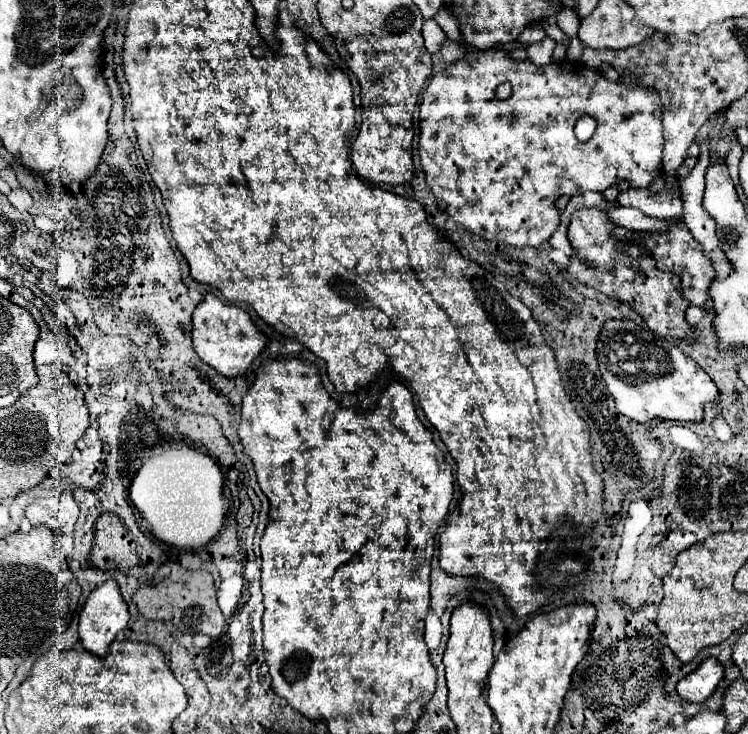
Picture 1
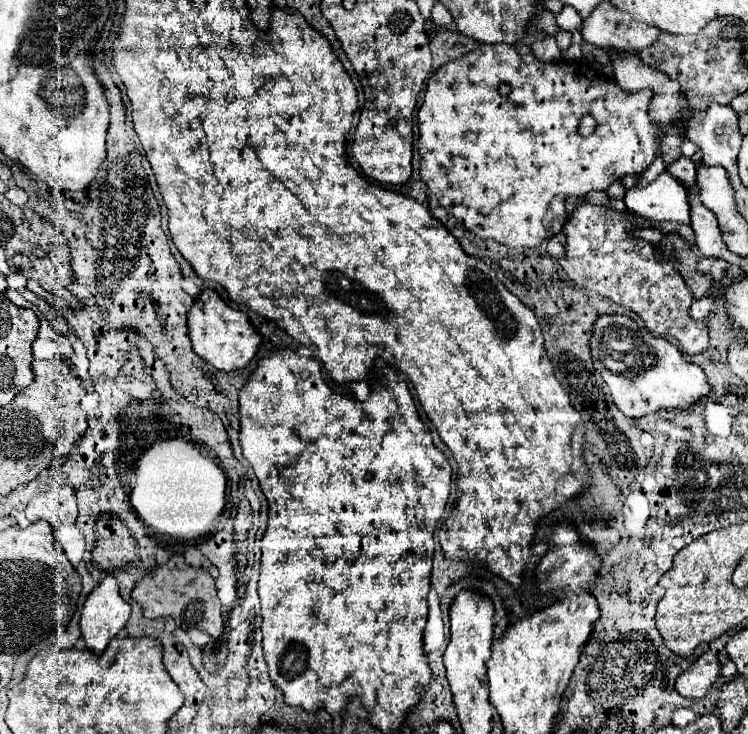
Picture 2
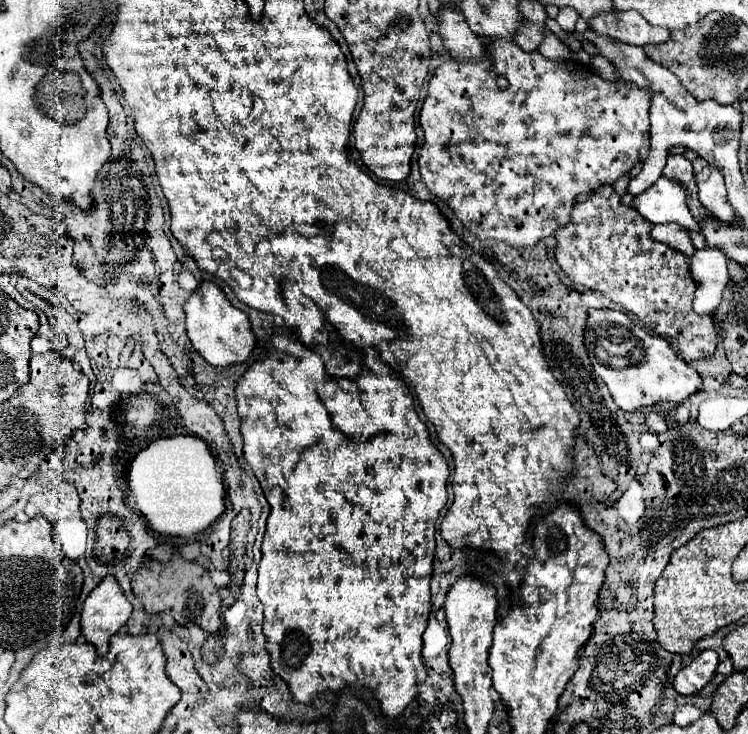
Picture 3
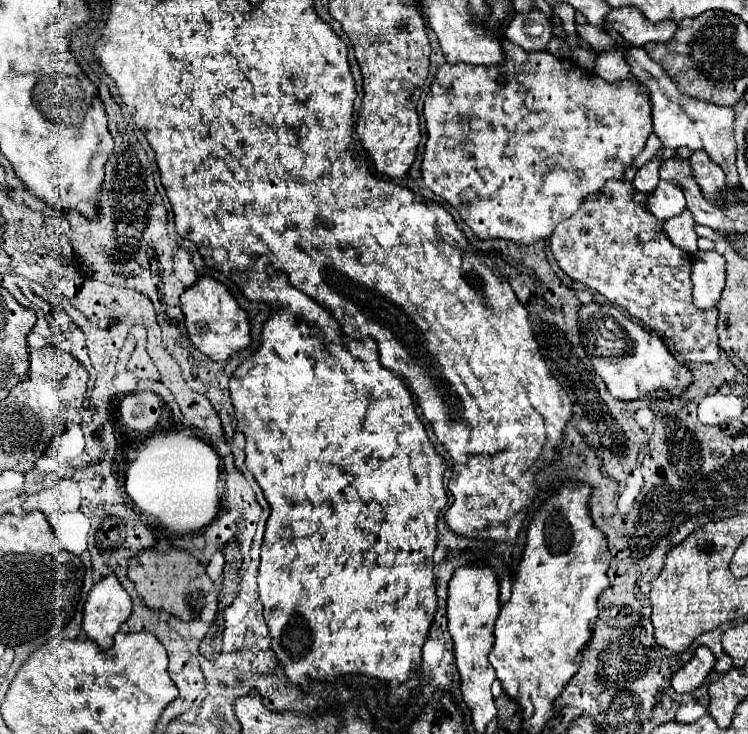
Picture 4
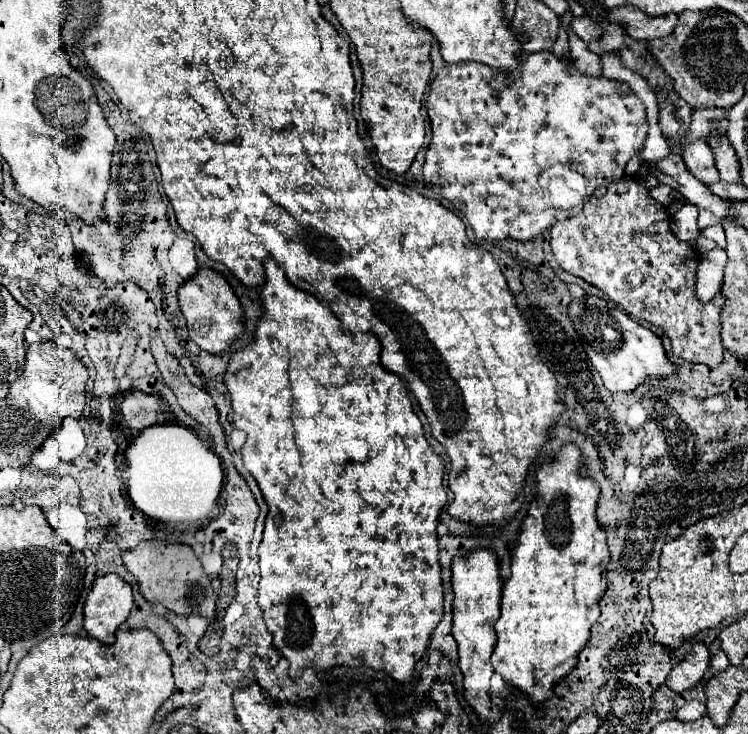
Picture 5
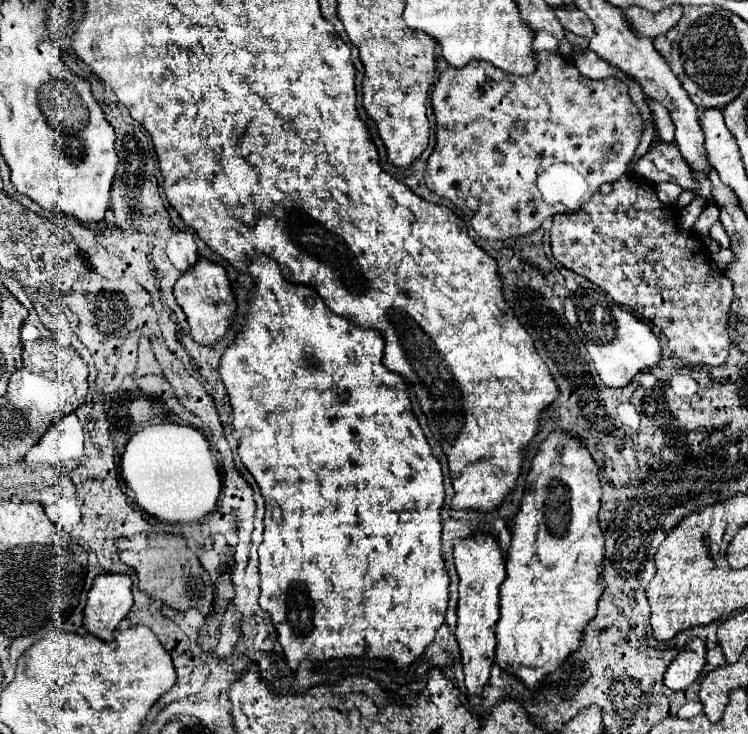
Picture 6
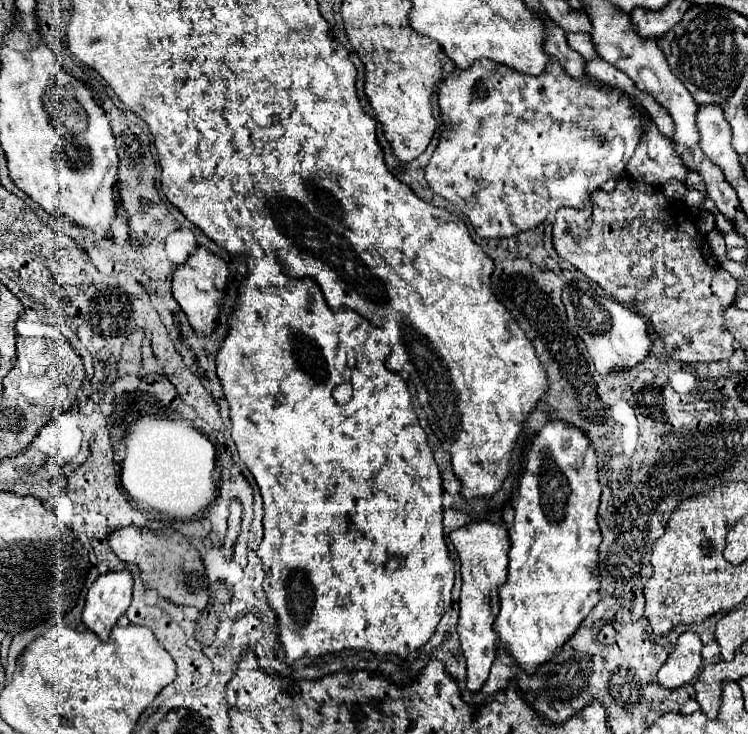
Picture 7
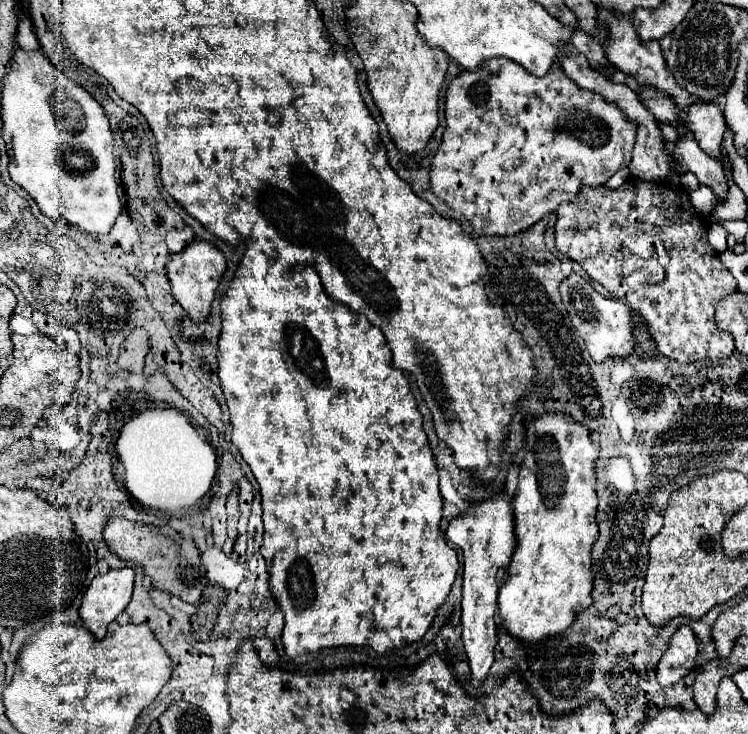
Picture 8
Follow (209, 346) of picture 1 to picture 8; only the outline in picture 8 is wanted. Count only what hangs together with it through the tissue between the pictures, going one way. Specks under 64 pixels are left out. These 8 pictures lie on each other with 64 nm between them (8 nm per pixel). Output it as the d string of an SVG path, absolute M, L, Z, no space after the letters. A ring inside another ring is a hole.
M194 240L180 254L170 256L166 270L172 284L172 294L178 300L178 304L188 312L188 318L196 324L206 322L210 316L212 300L216 296L216 288L226 272L226 258L222 256L222 252L216 250L210 242Z

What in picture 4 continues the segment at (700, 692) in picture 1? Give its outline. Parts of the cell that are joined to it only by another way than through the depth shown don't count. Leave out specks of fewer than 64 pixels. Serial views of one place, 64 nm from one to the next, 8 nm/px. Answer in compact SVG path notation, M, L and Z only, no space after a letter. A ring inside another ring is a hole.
M700 646L696 650L694 658L684 668L674 672L672 688L676 692L692 692L692 690L696 690L706 680L706 676L712 672L714 664L716 664L716 656L706 646Z

